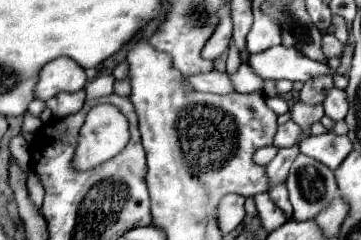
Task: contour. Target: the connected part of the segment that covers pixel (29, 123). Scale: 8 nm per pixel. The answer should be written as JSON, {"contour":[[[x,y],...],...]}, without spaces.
{"contour":[[[26,112],[23,116],[23,124],[21,131],[27,133],[36,133],[43,126],[43,122],[39,117],[36,117],[29,112]]]}

